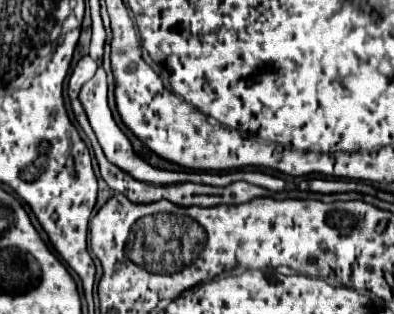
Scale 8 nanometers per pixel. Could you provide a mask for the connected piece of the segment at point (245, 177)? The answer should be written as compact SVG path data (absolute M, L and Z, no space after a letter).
M103 67L97 69L97 75L87 81L79 93L79 101L83 99L83 109L85 109L85 115L97 135L97 141L107 157L107 161L115 163L121 171L127 171L127 175L131 175L133 179L139 179L143 183L151 183L151 185L169 185L169 183L203 183L203 185L215 185L215 187L225 187L225 185L231 185L235 181L247 181L247 183L255 183L259 187L265 187L269 191L282 192L286 189L286 181L279 179L279 177L273 177L273 175L267 175L267 173L261 173L261 171L229 171L229 173L199 173L199 171L163 171L163 169L155 169L151 167L149 163L145 163L141 157L137 157L133 153L133 147L129 143L129 139L125 137L125 133L117 127L113 115L111 115L111 109L109 109L109 103L107 103L107 75L103 71Z

